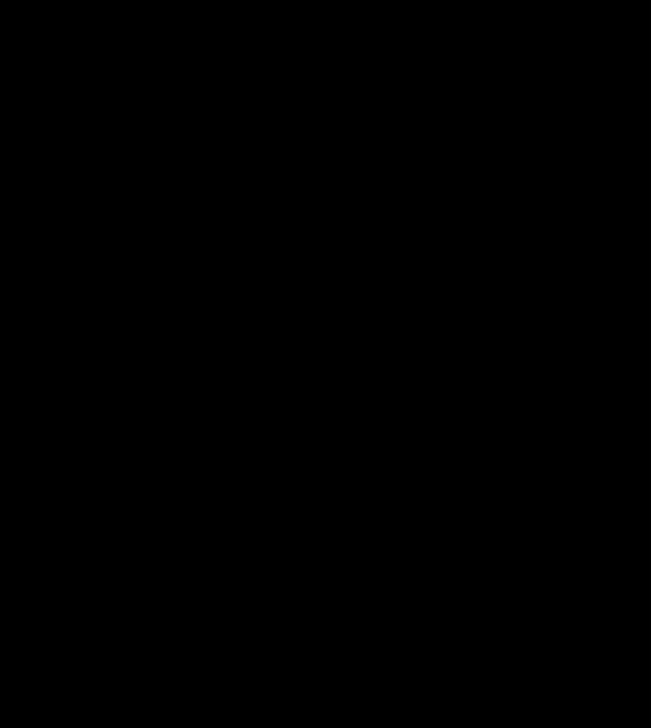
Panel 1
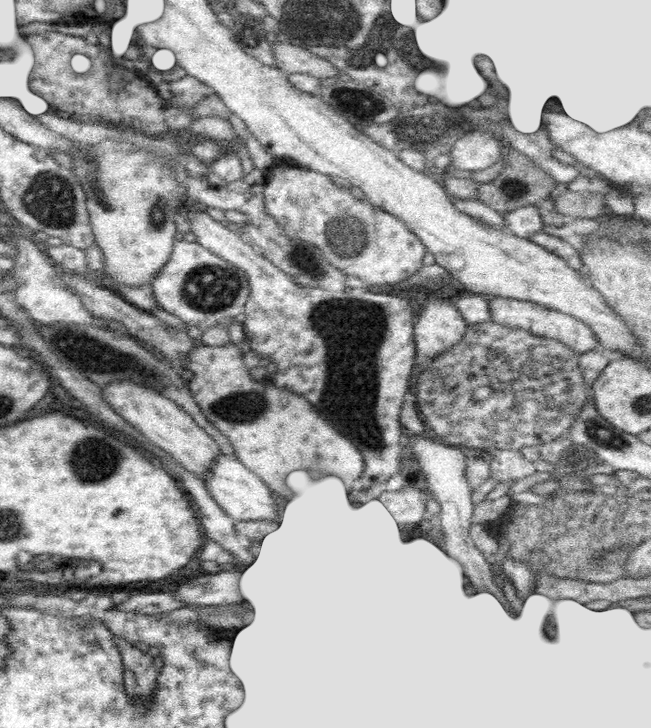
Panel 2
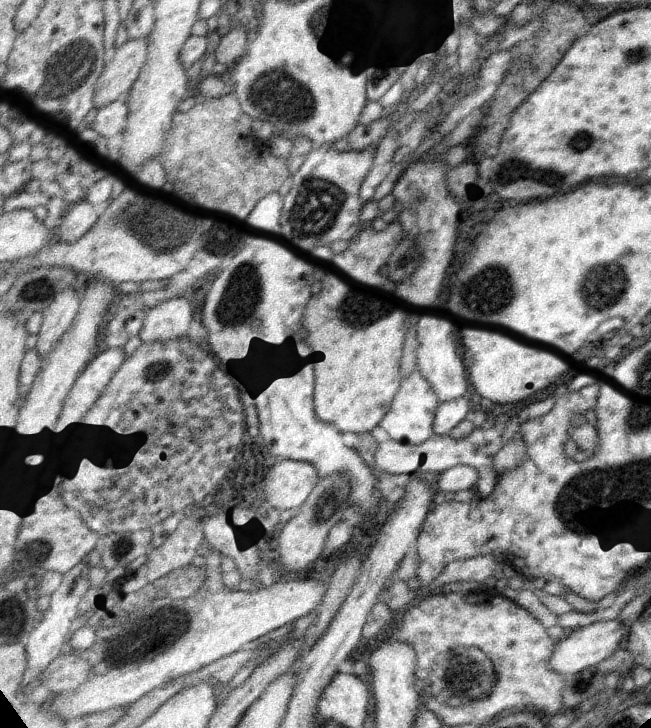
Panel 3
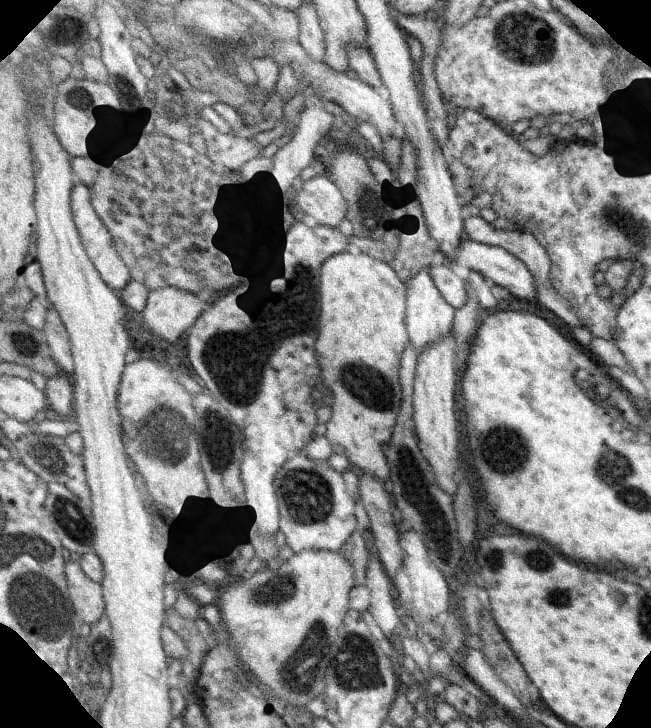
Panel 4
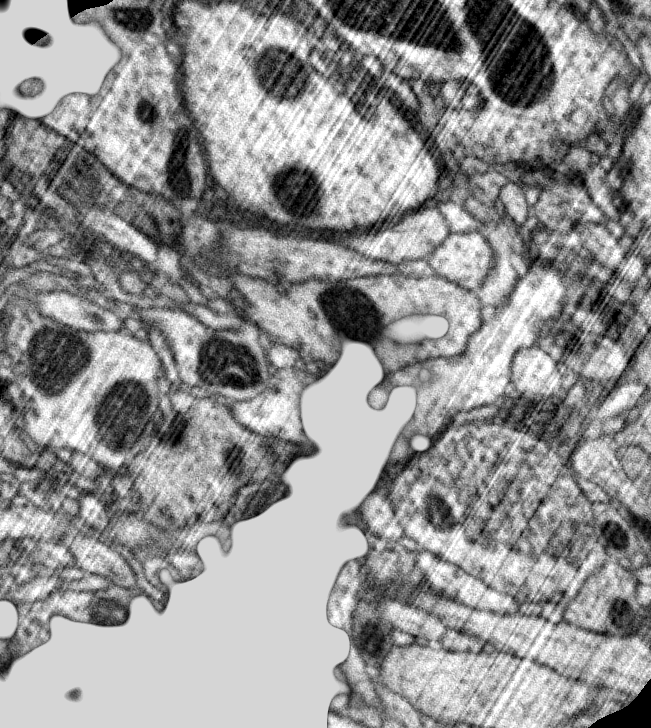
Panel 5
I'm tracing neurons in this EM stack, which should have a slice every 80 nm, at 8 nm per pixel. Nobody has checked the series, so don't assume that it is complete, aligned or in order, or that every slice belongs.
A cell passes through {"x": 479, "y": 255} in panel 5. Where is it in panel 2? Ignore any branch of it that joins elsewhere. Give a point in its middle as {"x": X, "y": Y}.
{"x": 243, "y": 497}

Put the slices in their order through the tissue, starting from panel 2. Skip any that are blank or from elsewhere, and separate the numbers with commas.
2, 4, 3, 5

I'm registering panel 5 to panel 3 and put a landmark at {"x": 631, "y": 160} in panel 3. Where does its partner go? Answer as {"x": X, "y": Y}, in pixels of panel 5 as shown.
{"x": 158, "y": 59}

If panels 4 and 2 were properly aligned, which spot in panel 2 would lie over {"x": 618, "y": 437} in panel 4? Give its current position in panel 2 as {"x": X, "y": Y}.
{"x": 30, "y": 549}

